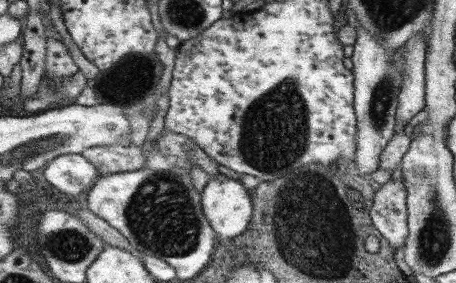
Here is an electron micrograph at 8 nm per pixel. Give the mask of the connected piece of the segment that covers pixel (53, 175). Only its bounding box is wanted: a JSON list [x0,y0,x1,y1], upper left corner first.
[41,154,98,195]

